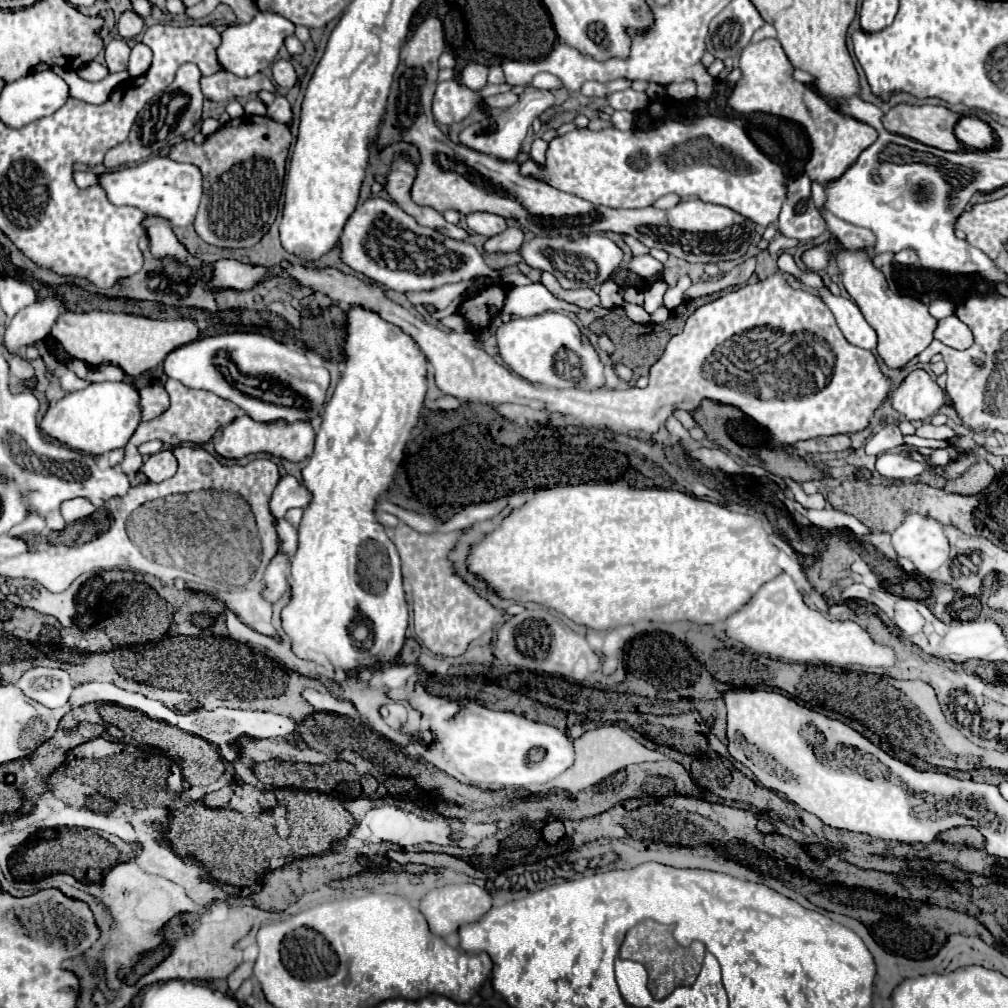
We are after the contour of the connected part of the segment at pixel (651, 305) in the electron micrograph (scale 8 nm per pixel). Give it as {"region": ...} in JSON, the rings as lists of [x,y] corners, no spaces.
{"region":[[[656,280],[646,292],[644,292],[644,310],[648,312],[648,314],[652,314],[654,310],[658,310],[660,306],[662,306],[662,296],[664,296],[664,292],[666,292],[666,284],[662,282],[662,280]]]}

